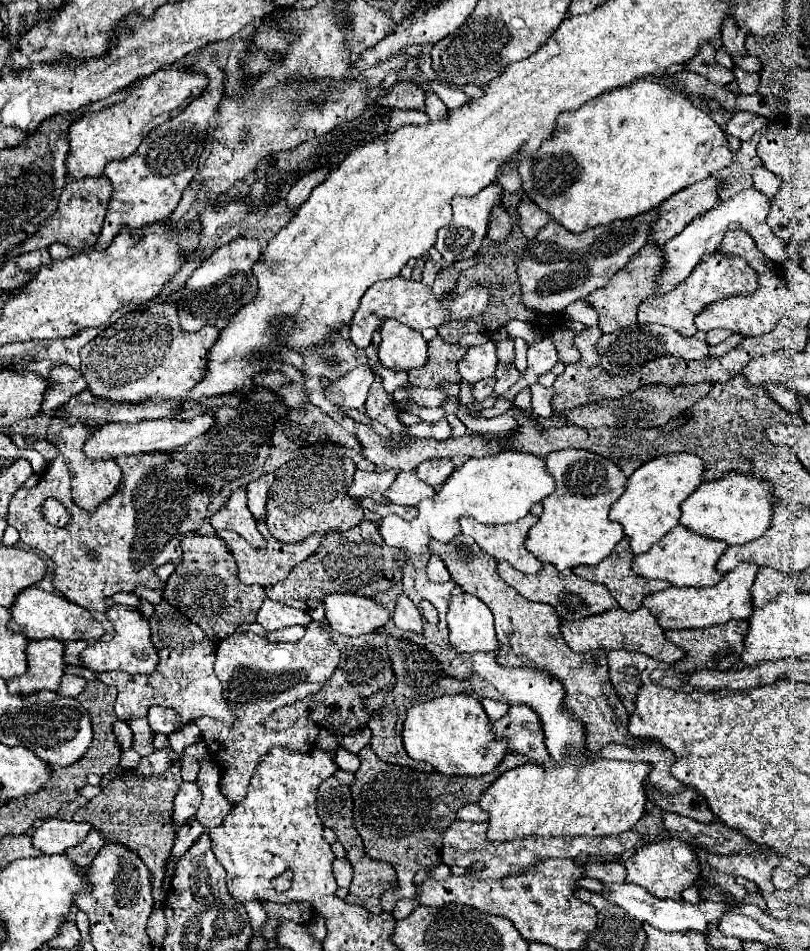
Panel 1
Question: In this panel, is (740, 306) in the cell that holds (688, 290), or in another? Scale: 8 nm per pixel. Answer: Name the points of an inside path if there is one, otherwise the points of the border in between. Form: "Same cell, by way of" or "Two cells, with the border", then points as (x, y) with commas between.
Two cells, with the border (698, 330), (694, 322), (695, 317), (700, 315), (710, 304), (728, 299), (730, 296), (751, 295), (751, 293), (758, 289), (758, 273), (753, 269)

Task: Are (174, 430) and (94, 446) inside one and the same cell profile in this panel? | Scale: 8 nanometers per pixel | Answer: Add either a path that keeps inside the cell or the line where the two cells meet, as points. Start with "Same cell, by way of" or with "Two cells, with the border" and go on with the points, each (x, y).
Same cell, by way of (132, 444)

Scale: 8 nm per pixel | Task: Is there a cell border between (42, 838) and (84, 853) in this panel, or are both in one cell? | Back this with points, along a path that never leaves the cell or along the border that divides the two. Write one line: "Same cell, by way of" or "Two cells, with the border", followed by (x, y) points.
Two cells, with the border (65, 854), (70, 848), (76, 847), (77, 845), (83, 843), (83, 841), (85, 841), (85, 839), (87, 838), (87, 835), (92, 830)

